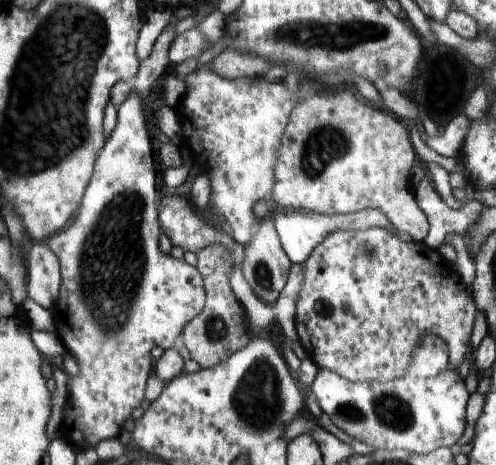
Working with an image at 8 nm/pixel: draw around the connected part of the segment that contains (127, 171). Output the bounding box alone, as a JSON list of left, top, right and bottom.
[47,91,206,449]

